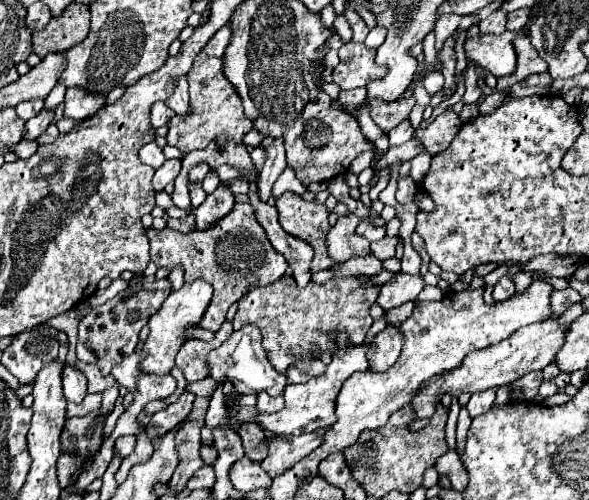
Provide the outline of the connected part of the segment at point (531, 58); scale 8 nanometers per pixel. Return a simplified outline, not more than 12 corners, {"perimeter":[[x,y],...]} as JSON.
{"perimeter":[[529,34],[513,40],[517,68],[513,76],[499,78],[495,90],[478,80],[483,95],[509,90],[531,74],[547,72]]}

